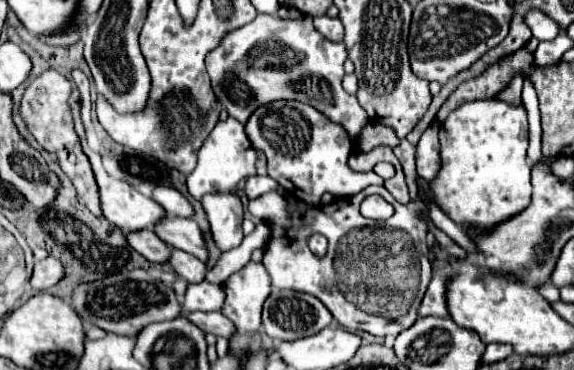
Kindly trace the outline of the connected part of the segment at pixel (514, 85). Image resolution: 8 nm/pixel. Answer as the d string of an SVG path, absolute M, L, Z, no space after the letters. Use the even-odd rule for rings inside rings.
M515 73L511 77L511 81L507 83L507 87L503 91L499 91L495 97L509 101L509 103L519 103L521 101L521 87L523 87L523 77L521 77L521 73Z

